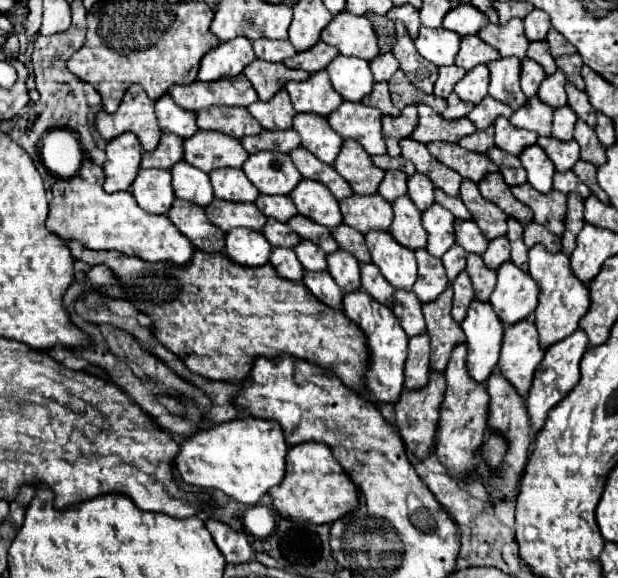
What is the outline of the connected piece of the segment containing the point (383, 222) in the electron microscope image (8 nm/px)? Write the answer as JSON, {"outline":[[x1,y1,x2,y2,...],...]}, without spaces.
{"outline":[[350,195,340,201,344,223,368,233,370,229,388,229,392,223,392,205,380,195]]}

